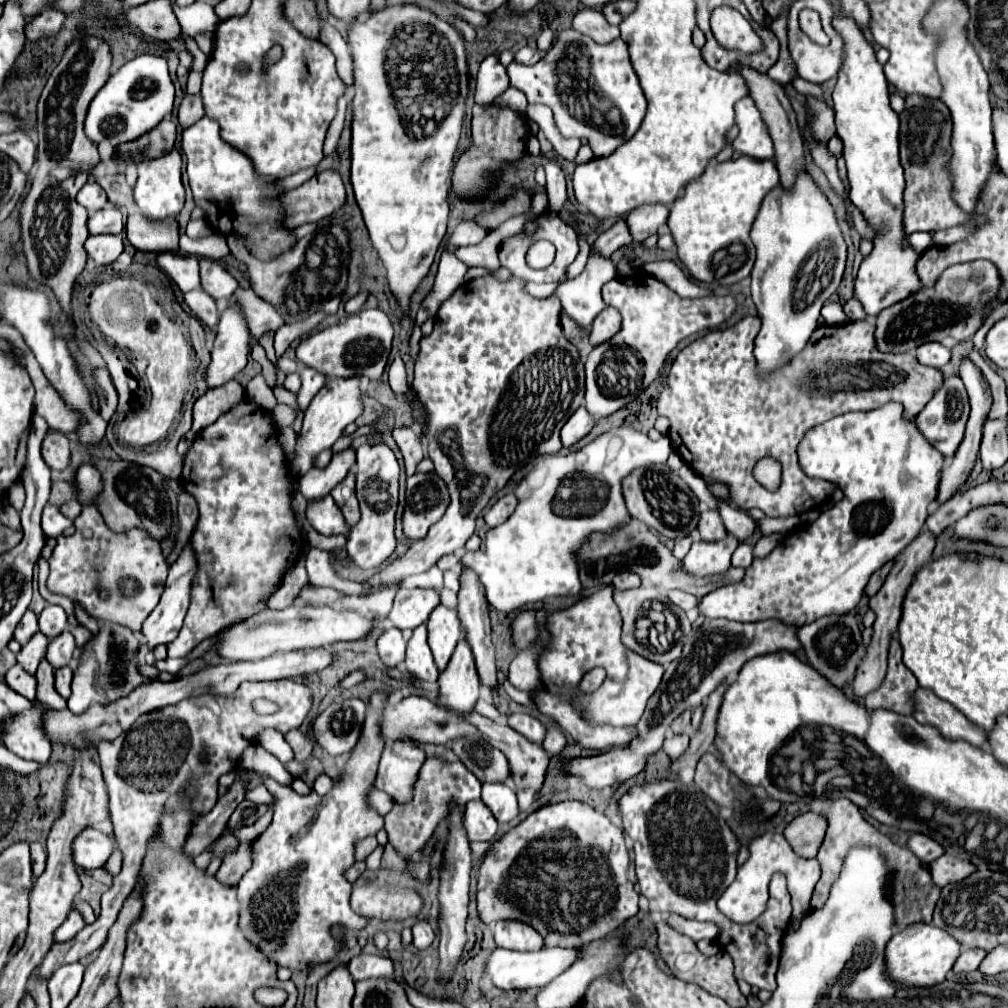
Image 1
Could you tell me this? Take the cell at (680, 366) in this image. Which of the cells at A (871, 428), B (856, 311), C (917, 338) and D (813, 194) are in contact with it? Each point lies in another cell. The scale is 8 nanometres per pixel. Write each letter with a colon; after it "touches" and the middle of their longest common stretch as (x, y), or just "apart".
A: touches (833, 418)
B: touches (858, 319)
C: touches (882, 350)
D: touches (787, 361)

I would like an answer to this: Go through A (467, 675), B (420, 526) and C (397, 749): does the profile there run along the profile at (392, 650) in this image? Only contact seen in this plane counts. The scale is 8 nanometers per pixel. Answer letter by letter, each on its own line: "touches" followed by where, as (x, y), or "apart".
A: apart
B: apart
C: apart

